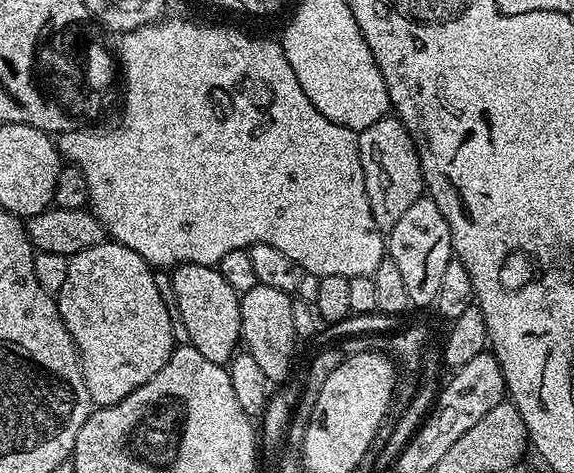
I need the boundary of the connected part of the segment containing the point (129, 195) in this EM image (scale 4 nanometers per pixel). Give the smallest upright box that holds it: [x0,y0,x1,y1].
[56,18,387,280]

